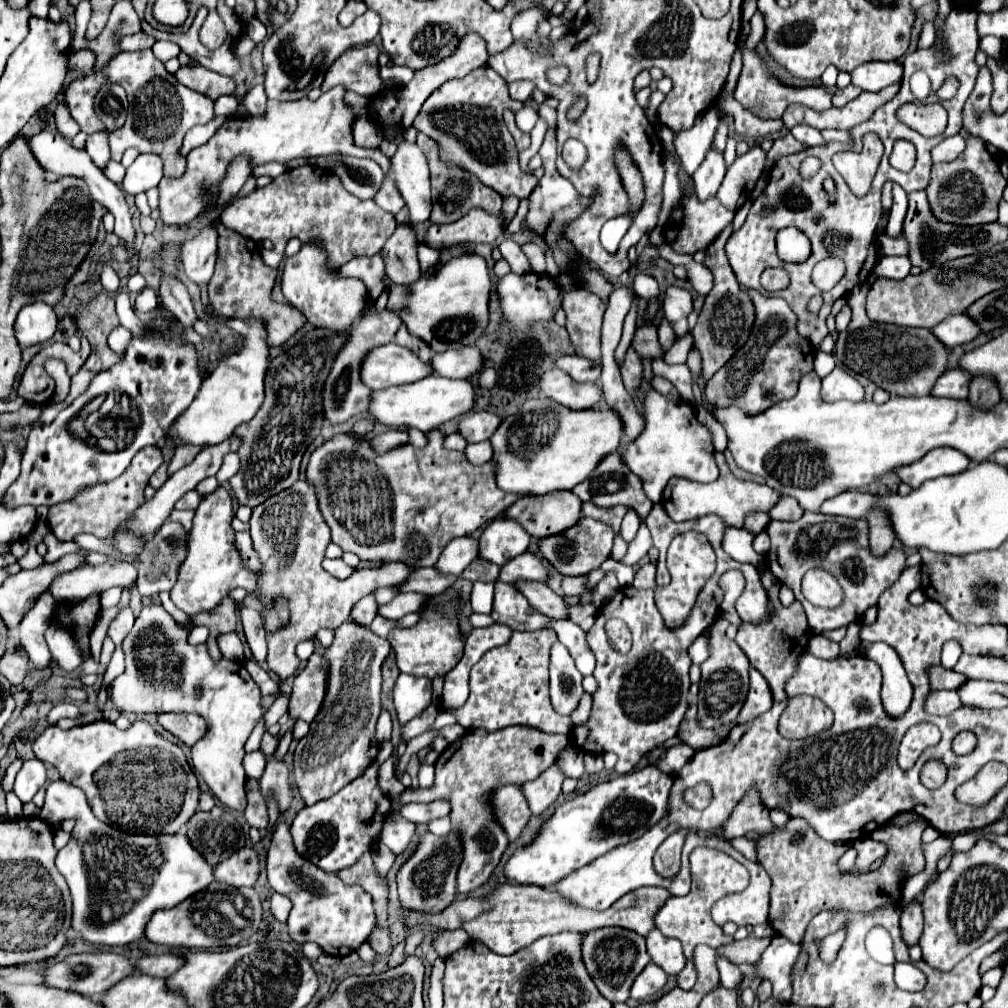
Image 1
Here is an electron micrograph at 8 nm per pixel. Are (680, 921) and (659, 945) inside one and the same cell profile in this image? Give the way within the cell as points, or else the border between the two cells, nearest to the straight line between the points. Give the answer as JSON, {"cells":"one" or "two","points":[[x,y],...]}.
{"cells":"two","points":[[656,929],[659,929],[667,938],[678,938],[682,942],[683,952],[687,957],[687,965],[683,968],[682,972],[679,972],[677,977]]}

